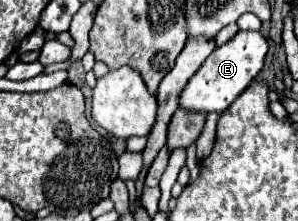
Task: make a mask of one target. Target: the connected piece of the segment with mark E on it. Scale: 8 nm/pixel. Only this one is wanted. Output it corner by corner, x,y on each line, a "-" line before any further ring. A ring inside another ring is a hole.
238,32
224,46
216,48
200,70
188,80
186,88
178,98
178,108
188,112
224,112
240,92
260,74
264,66
264,56
268,52
268,42
260,32

